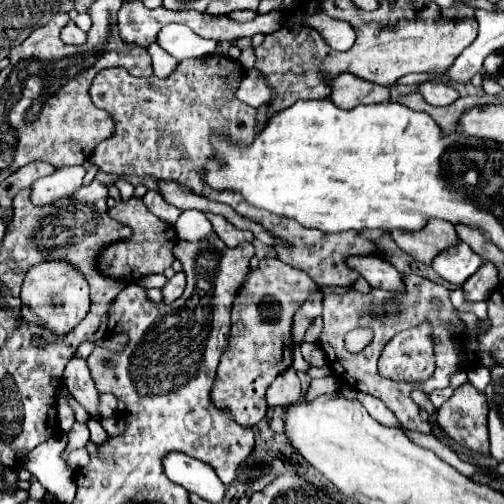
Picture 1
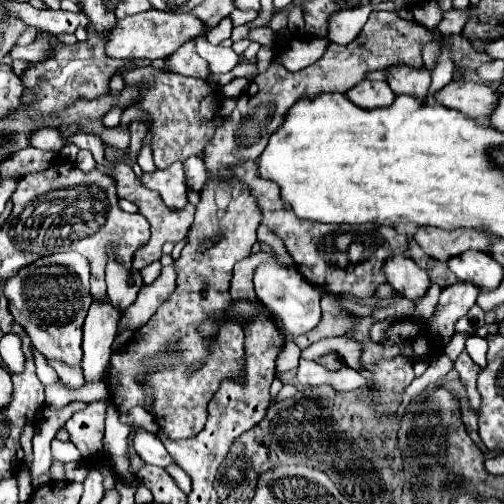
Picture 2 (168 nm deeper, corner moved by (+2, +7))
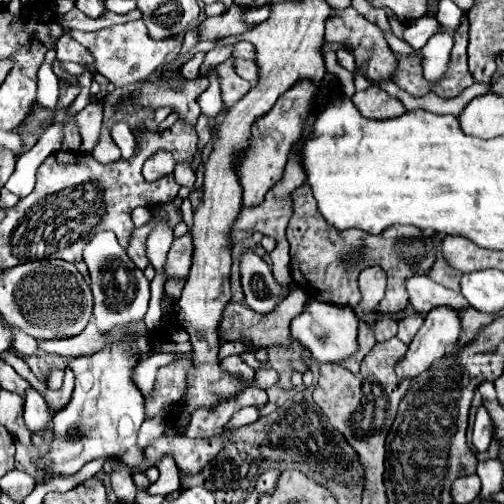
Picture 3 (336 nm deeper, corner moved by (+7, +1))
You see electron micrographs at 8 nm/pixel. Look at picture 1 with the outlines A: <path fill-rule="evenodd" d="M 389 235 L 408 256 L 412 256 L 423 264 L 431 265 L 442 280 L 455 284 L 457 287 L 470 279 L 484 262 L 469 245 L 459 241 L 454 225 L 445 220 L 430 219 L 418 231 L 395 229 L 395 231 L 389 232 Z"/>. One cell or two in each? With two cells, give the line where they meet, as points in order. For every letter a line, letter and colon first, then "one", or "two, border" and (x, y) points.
A: two, border (459, 242), (442, 250), (431, 261), (431, 264)

